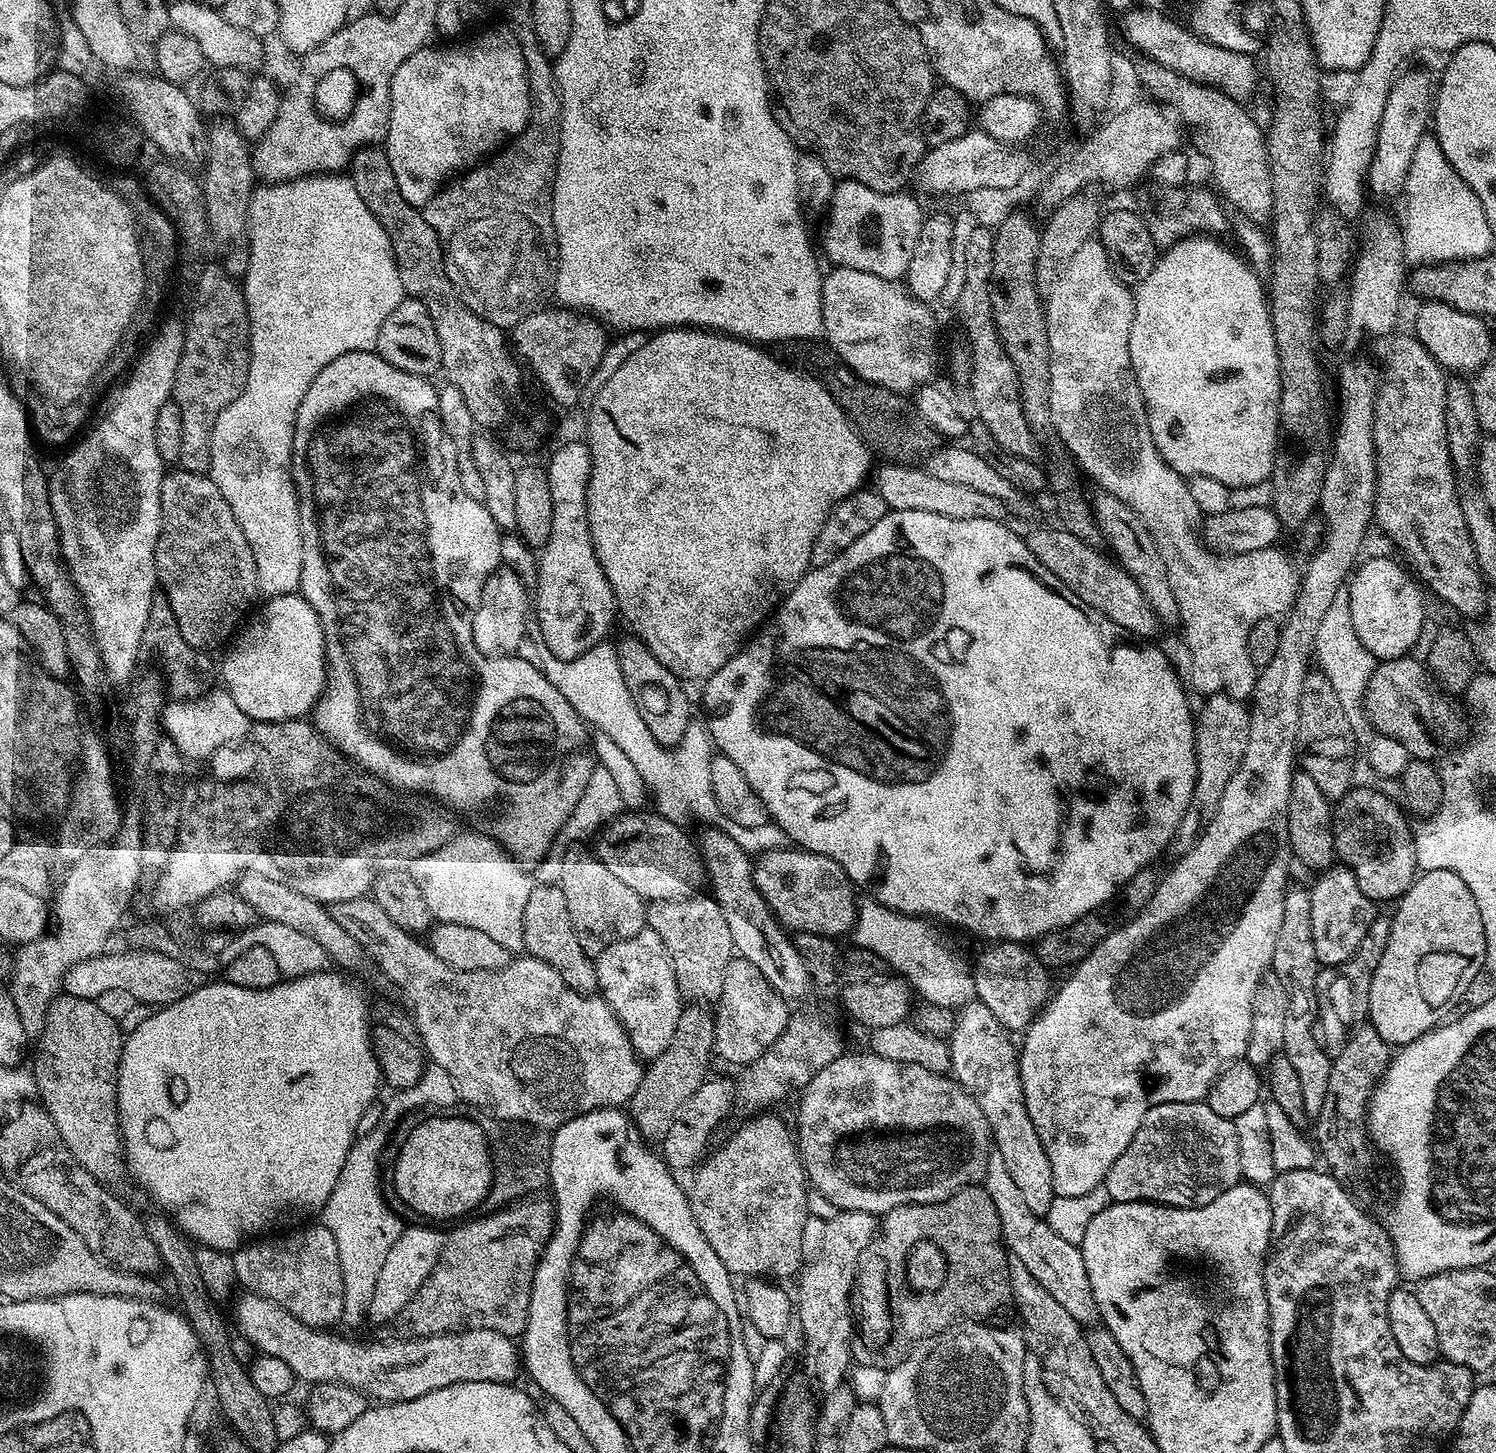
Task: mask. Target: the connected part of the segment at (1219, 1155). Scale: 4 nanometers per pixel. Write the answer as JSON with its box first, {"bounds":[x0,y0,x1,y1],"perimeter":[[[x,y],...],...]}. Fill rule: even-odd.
{"bounds":[1102,1102,1241,1208],"perimeter":[[[1166,1102],[1154,1106],[1146,1114],[1146,1118],[1142,1118],[1130,1146],[1126,1146],[1126,1150],[1122,1150],[1122,1154],[1118,1154],[1118,1162],[1114,1162],[1114,1166],[1110,1166],[1102,1187],[1108,1191],[1109,1201],[1114,1204],[1144,1200],[1148,1204],[1167,1204],[1169,1208],[1201,1208],[1210,1202],[1214,1202],[1214,1198],[1218,1198],[1218,1194],[1226,1194],[1226,1190],[1230,1190],[1236,1184],[1241,1183],[1241,1180],[1238,1134],[1236,1133],[1235,1123],[1222,1118],[1219,1114],[1214,1114],[1207,1102]]]}

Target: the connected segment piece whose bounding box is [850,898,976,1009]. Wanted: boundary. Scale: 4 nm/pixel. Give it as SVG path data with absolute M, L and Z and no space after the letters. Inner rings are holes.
M864 898L856 909L856 923L850 933L855 947L865 948L888 963L893 973L907 980L908 987L923 1003L955 1009L976 994L969 965L964 965L930 929L923 919L890 910L878 901Z

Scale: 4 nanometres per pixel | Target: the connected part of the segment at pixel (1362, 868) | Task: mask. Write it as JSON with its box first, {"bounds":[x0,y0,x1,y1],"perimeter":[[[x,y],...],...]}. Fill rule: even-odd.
{"bounds":[1332,786,1418,902],"perimeter":[[[1353,786],[1342,799],[1335,801],[1332,829],[1339,863],[1358,878],[1362,894],[1374,902],[1395,902],[1412,885],[1418,875],[1413,829],[1399,803],[1373,786]]]}

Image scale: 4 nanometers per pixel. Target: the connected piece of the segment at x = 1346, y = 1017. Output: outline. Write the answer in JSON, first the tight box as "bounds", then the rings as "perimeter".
{"bounds":[1316,914,1391,1026],"perimeter":[[[1384,914],[1377,915],[1370,930],[1366,930],[1366,938],[1362,938],[1358,950],[1354,950],[1347,962],[1321,967],[1316,979],[1316,1002],[1321,1013],[1328,1012],[1330,1019],[1347,1026],[1359,1026],[1368,1020],[1370,982],[1374,982],[1374,970],[1378,970],[1378,961],[1382,959],[1382,950],[1386,950],[1391,929],[1391,919]]]}

